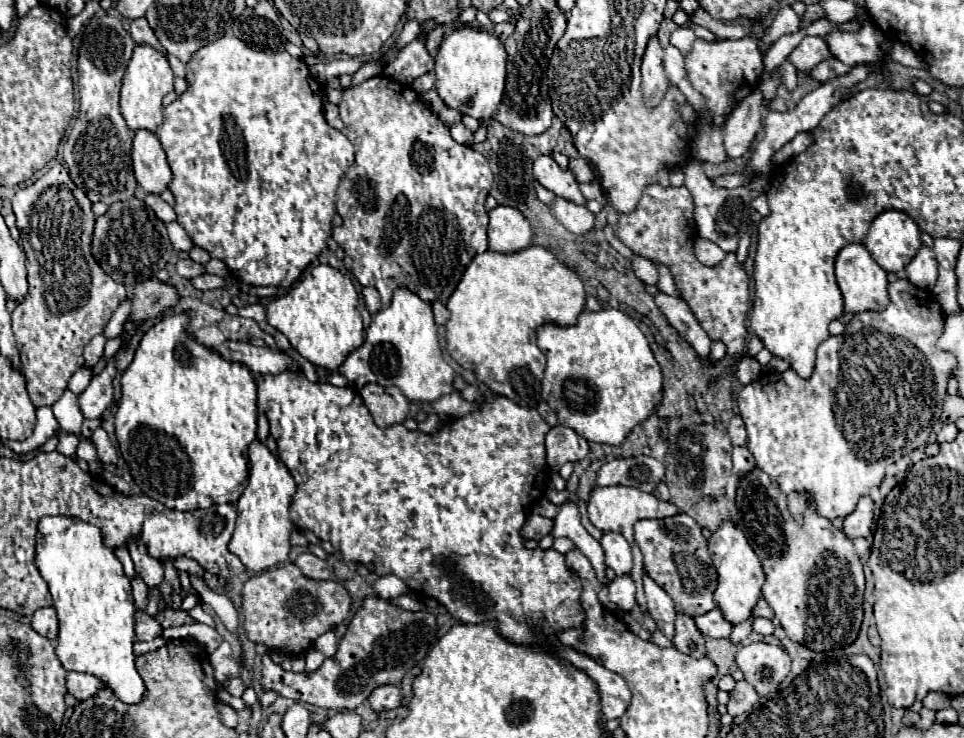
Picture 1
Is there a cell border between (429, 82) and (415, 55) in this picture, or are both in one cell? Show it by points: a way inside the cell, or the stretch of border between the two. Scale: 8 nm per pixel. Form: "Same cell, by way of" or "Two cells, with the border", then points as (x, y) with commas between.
Two cells, with the border (411, 85), (414, 82), (414, 80), (419, 78), (420, 76), (433, 72)

